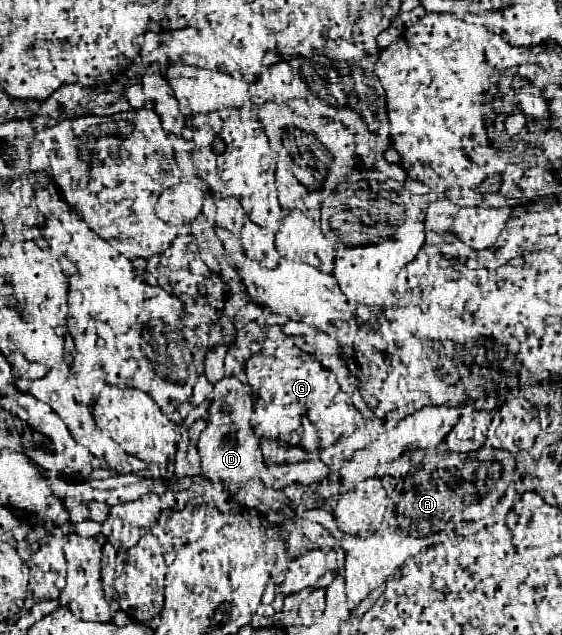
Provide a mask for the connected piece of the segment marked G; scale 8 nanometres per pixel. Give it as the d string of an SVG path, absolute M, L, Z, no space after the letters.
M284 336L272 356L258 352L250 356L246 364L246 380L258 394L256 434L266 440L278 440L308 450L326 448L354 432L364 418L352 406L350 396L338 388L334 374L296 346L298 338Z

